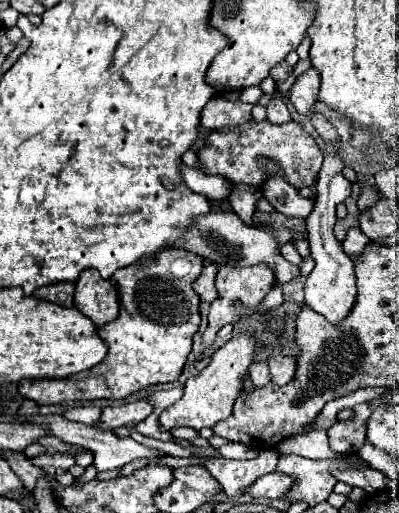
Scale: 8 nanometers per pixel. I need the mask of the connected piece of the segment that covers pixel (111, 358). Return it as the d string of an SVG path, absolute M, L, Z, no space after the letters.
M163 248L149 258L117 270L111 282L121 288L121 314L99 328L109 346L105 362L65 380L21 380L19 392L37 404L65 404L77 400L123 400L153 384L175 382L191 352L191 338L199 330L199 296L191 284L201 274L203 260L181 248Z

